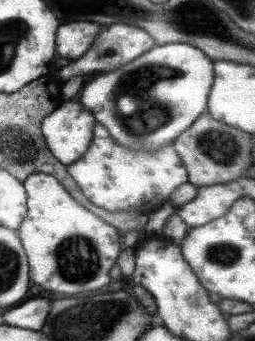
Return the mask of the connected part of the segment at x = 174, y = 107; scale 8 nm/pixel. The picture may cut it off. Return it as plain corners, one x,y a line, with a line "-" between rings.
172,42
154,46
140,58
123,64
114,72
86,78
77,97
90,110
116,144
132,150
156,150
174,142
207,111
214,78
213,60
203,50

